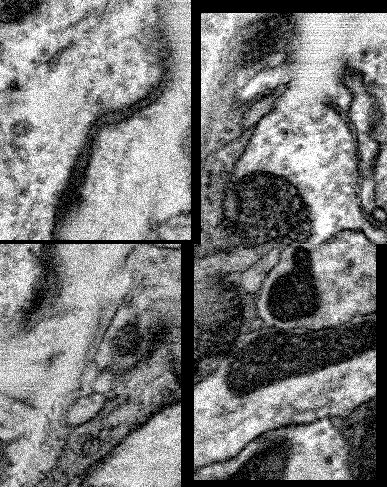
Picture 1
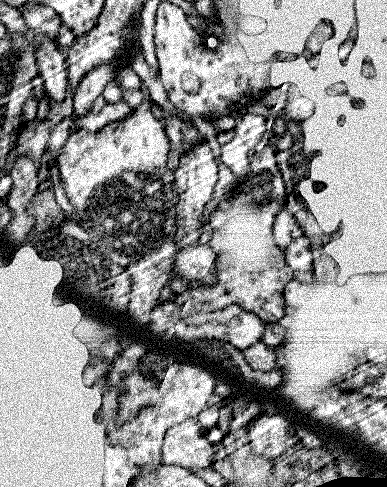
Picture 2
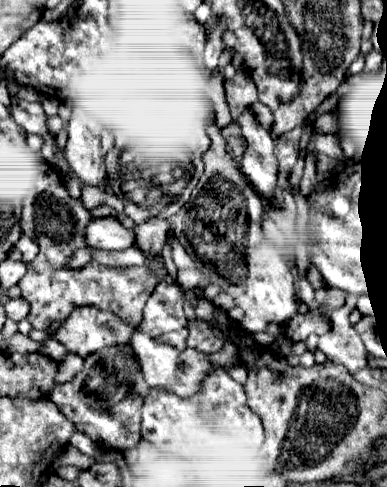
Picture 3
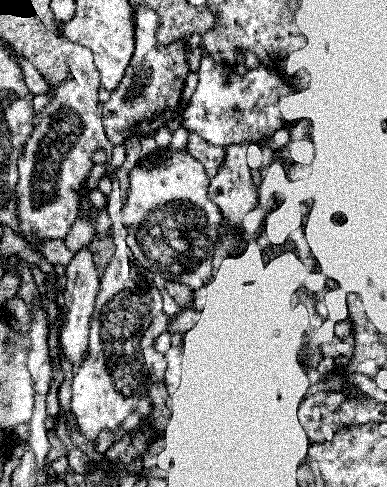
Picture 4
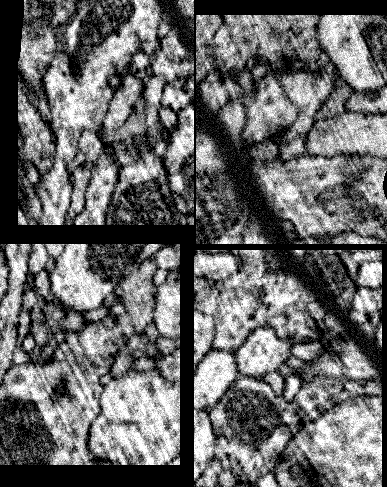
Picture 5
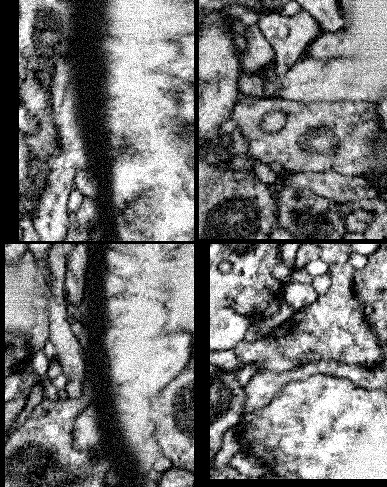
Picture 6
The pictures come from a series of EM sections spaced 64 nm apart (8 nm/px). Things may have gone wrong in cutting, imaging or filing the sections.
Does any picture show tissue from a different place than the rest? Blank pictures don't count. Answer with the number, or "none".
1

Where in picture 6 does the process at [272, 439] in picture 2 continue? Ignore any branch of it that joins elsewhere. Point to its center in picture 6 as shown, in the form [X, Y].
[176, 485]

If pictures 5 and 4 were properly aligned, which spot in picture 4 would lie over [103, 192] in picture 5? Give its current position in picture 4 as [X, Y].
[84, 303]

